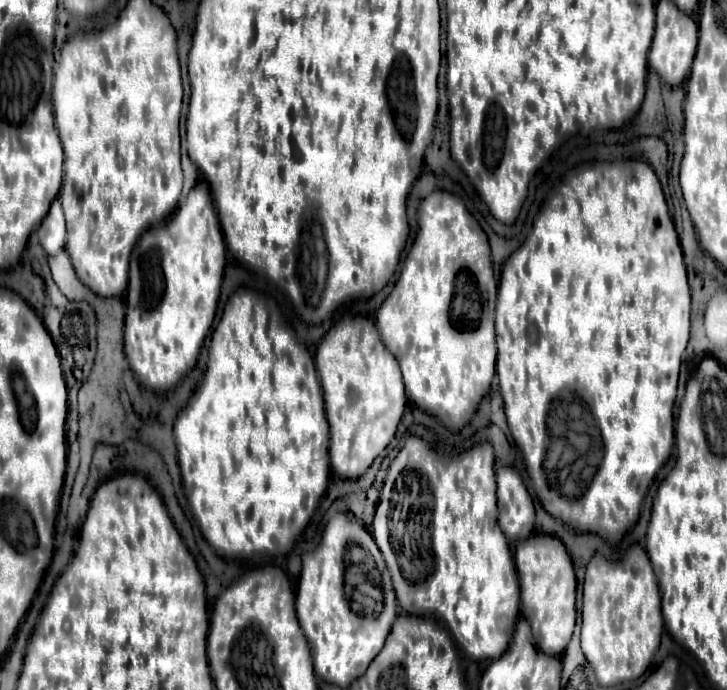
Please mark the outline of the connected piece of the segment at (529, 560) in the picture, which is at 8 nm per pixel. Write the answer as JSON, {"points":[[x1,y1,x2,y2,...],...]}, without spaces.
{"points":[[532,536,528,542,520,542,514,560,520,578,520,610,532,626,536,646,548,656,560,656,572,638,576,620,576,576,572,560,564,544,552,536]]}

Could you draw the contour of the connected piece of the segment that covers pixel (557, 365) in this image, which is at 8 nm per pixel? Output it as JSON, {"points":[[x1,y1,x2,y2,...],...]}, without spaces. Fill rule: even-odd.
{"points":[[620,160,620,162,602,162,602,164,590,164,586,168,578,168,564,186,558,188,544,206,544,210,538,214,532,238,526,238,526,242,506,260,502,278,500,278,500,290,498,290,498,302,496,302,496,342,498,342,498,362,496,362,496,374,498,374,498,386,500,394,504,398,504,410,508,418,510,434,516,442,516,446,522,450,524,464,528,470,528,476,532,480,532,486,536,490,538,500,542,502,544,510,562,520,568,528,572,528,576,534,596,534,604,538,608,544,620,544,624,534,638,522,642,500,660,470,660,466,668,460,672,444,674,444,674,400,676,400,676,386,678,386,678,372,682,362,682,352,688,342,688,330,690,330,690,288,686,280,686,266,684,256,678,244,678,236,674,230,674,222,668,214,668,206,660,188,660,182,654,174,654,170,644,160],[530,326,536,326,538,340,530,340,528,330],[567,394,568,398,579,396,592,412,592,416,598,420,600,436,604,442,604,460,600,464,600,470,596,472,590,488,586,494,578,500,564,500,558,492,552,492,546,484,542,460,545,460,546,442,548,431,546,418,550,411,550,405,554,398]]}

